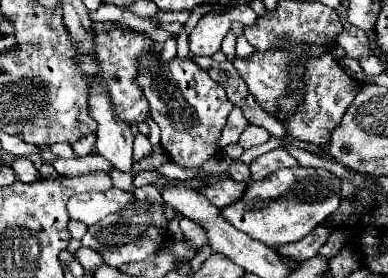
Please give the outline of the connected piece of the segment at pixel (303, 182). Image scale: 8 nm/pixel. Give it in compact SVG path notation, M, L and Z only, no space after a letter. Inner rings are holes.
M281 168L259 182L251 182L237 202L221 208L221 216L251 238L271 248L279 248L283 244L299 242L331 216L339 208L339 192L341 180L323 168Z

